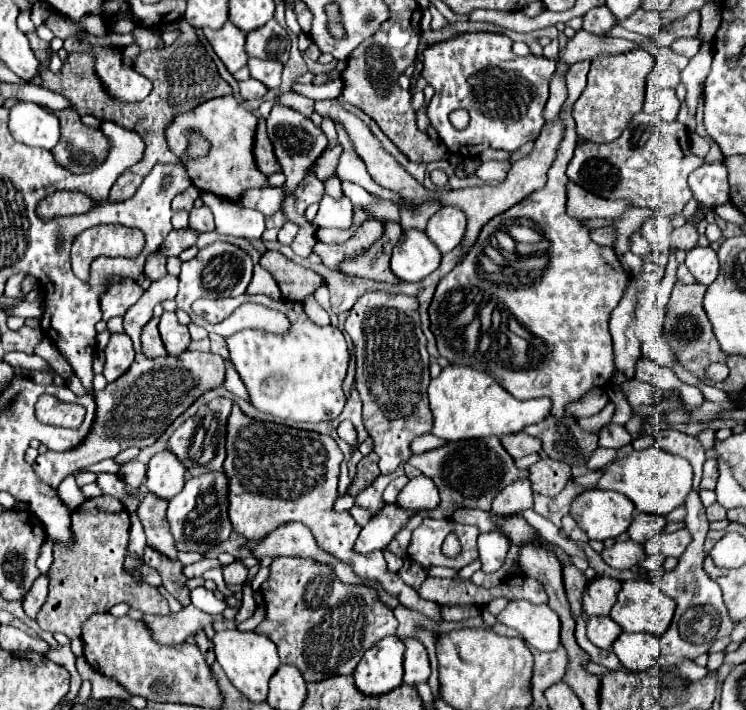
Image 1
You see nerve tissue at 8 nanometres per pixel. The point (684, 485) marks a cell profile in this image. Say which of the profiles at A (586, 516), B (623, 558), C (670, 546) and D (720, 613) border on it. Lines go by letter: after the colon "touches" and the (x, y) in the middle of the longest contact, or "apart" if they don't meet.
A: touches (621, 494)
B: apart
C: apart
D: touches (686, 496)

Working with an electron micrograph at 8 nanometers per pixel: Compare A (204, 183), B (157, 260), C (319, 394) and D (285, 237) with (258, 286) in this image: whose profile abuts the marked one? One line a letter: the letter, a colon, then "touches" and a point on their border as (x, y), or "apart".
A: apart
B: apart
C: touches (263, 294)
D: apart

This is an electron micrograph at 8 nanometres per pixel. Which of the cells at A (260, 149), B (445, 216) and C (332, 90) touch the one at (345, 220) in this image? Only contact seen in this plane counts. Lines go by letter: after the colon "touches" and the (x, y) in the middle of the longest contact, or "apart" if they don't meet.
A: apart
B: apart
C: apart

